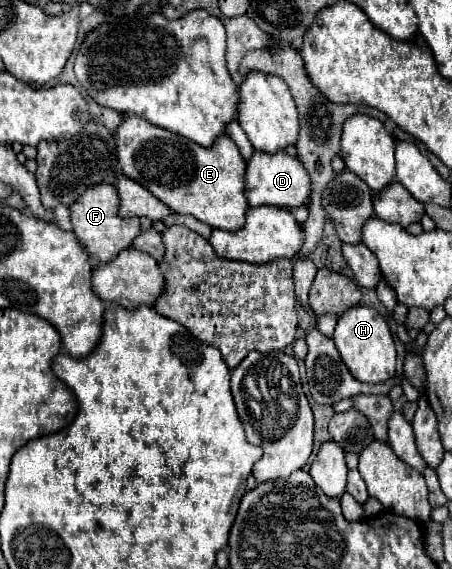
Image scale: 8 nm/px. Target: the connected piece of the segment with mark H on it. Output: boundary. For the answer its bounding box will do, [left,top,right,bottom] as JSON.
[333,305,397,383]

